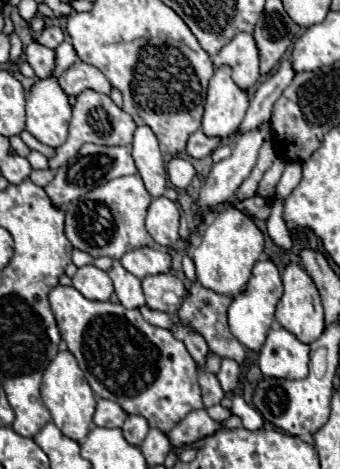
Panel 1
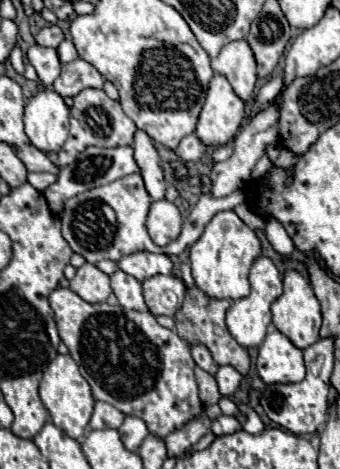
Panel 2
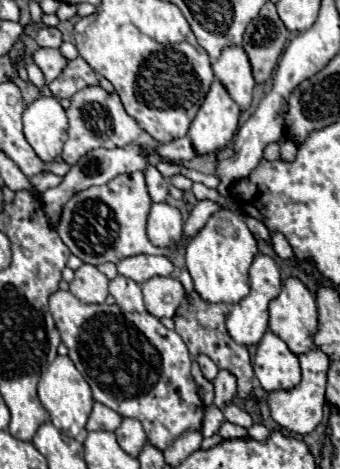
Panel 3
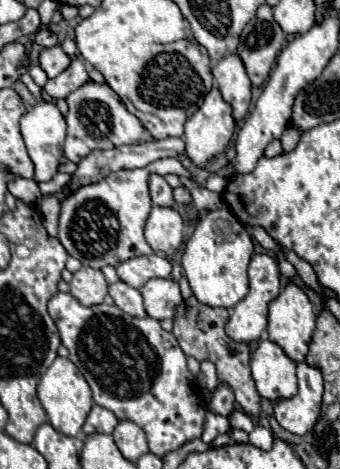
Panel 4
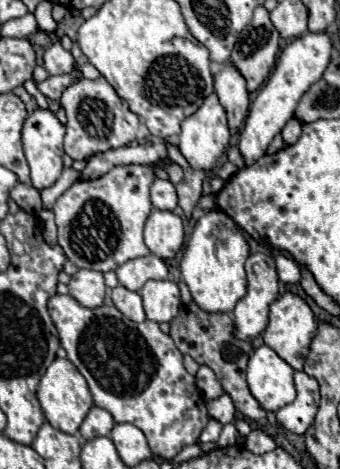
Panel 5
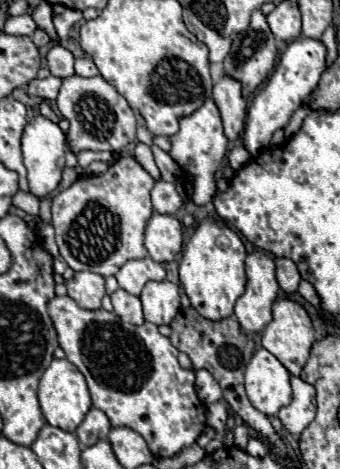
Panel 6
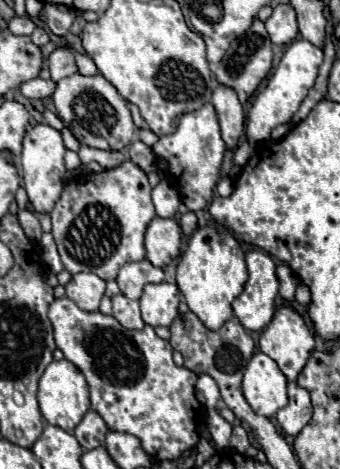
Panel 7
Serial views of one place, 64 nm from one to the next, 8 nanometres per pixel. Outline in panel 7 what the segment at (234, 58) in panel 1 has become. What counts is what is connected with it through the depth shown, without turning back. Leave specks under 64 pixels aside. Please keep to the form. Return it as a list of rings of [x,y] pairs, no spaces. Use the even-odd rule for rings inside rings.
[[[218,86],[212,94],[212,106],[216,108],[218,114],[222,140],[228,150],[234,150],[244,132],[244,112],[236,92],[232,88]]]

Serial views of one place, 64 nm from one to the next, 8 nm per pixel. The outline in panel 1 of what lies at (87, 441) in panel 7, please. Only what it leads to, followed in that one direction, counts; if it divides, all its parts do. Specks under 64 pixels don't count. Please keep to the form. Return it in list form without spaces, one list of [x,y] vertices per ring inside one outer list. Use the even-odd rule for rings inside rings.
[[[98,400],[94,424],[100,428],[120,428],[126,420],[126,412],[112,400]]]

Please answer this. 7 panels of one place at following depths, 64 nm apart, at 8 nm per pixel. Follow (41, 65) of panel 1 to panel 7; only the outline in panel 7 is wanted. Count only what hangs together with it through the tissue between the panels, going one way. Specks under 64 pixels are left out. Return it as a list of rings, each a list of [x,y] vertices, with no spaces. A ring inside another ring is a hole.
[[[58,48],[50,54],[48,64],[50,64],[50,76],[54,82],[58,82],[58,80],[62,80],[62,78],[66,78],[78,70],[72,52],[62,50],[62,48]]]

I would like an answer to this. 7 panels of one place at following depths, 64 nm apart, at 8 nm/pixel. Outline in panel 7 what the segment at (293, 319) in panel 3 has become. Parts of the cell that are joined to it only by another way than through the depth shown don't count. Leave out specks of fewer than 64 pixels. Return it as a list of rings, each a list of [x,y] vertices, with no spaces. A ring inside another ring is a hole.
[[[284,306],[274,314],[272,322],[262,330],[258,348],[260,348],[260,352],[270,356],[278,364],[278,368],[282,370],[282,374],[286,376],[288,382],[294,382],[296,376],[300,374],[300,370],[304,368],[304,364],[308,362],[310,354],[314,352],[316,340],[314,340],[314,334],[310,332],[310,328],[306,326],[306,322],[302,320],[302,316],[296,310]]]

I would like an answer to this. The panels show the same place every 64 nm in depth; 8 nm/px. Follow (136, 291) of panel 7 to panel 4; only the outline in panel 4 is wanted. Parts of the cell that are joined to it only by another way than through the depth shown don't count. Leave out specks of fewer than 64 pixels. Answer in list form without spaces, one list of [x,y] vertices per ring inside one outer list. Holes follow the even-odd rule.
[[[160,254],[138,256],[118,264],[118,276],[132,288],[142,288],[150,278],[168,278],[172,272],[170,262]]]

